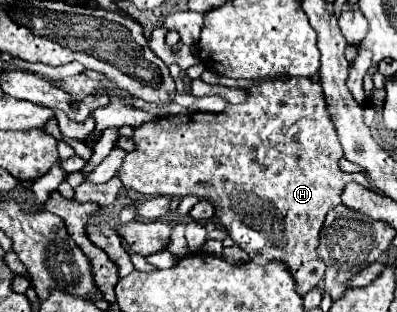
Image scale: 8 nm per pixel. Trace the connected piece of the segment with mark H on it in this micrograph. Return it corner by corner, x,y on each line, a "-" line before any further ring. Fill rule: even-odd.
288,78
286,82
284,80
274,80
274,82
262,82
262,84
254,84
254,86
248,86
246,88
248,92
248,100
244,104
228,104
228,108
220,114
186,114
186,116
166,116
166,118
158,118
154,122
146,122
144,126
140,126
138,130
134,130
134,144
136,144
136,150
126,154
120,170
118,170
118,176
124,184
124,188
130,188
130,190
136,190
136,192
142,192
142,194
152,194
152,196
188,196
188,194
194,194
198,196
200,200
210,200
216,208
216,218
220,220
220,224
228,230
230,238
234,240
236,246
240,246
254,264
258,266
264,266
272,260
280,260
282,264
286,264
292,272
292,278
296,280
296,292
300,292
300,296
304,296
308,290
312,290
324,276
324,262
318,258
318,234
320,234
320,228
322,228
322,222
324,222
324,216
328,214
328,210
336,208
340,204
340,194
344,190
344,186
348,182
356,182
368,190
372,190
370,186
370,180
368,176
364,174
344,174
340,172
338,168
338,160
342,156
342,148
340,148
340,142
336,138
336,130
332,128
332,122
330,122
330,116
328,116
328,108
326,108
326,102
324,102
324,96
320,92
320,84
318,82
312,82
310,78

